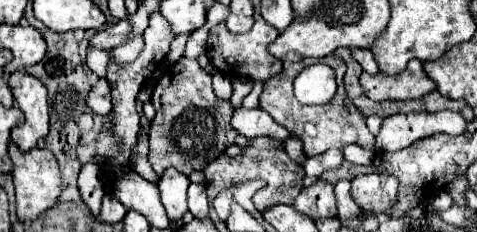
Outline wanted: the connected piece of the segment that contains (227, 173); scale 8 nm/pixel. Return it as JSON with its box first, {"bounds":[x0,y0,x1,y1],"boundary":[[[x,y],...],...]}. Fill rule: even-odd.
{"bounds":[205,138,305,212],"boundary":[[[253,138],[251,144],[243,150],[243,156],[229,158],[227,154],[221,154],[219,158],[211,160],[205,168],[207,196],[209,196],[211,202],[221,190],[237,186],[239,182],[255,180],[255,178],[265,180],[265,186],[261,188],[261,206],[257,208],[259,212],[265,212],[265,210],[269,210],[271,206],[277,206],[277,204],[285,204],[285,198],[287,200],[295,198],[303,190],[303,182],[301,182],[303,176],[305,176],[303,168],[285,154],[283,142],[277,142],[277,140],[271,140],[271,138]]]}

